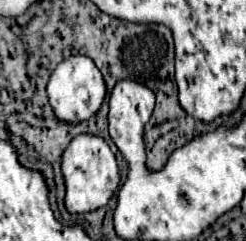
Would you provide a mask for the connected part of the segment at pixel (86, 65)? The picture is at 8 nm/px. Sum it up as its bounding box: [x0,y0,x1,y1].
[47,55,107,125]

